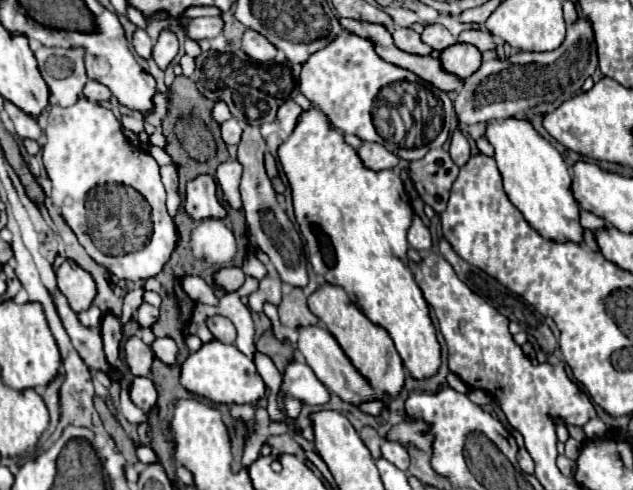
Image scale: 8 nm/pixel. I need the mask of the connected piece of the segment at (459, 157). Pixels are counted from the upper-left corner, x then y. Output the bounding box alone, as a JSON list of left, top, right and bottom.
[449,128,470,166]

